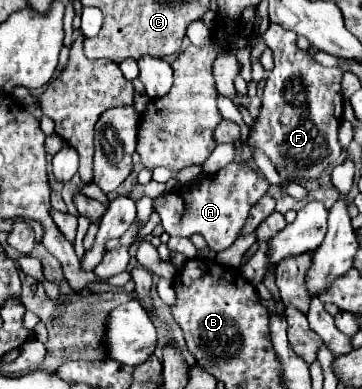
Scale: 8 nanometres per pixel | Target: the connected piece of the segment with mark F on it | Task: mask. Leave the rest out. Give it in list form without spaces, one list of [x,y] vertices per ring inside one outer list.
[[[270,22],[268,30],[262,34],[262,38],[274,54],[274,68],[266,78],[264,94],[262,94],[262,108],[260,108],[254,124],[250,126],[248,142],[240,142],[238,150],[240,150],[242,162],[246,162],[246,164],[254,162],[254,150],[264,152],[270,158],[270,162],[276,166],[276,172],[282,178],[280,194],[286,194],[286,186],[292,180],[316,180],[342,152],[342,148],[338,144],[340,120],[336,116],[336,104],[338,104],[338,114],[342,114],[342,94],[340,94],[342,70],[326,68],[326,66],[314,62],[306,50],[298,50],[292,44],[292,34],[274,22]]]

